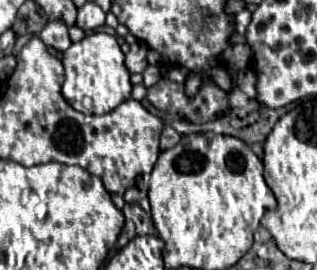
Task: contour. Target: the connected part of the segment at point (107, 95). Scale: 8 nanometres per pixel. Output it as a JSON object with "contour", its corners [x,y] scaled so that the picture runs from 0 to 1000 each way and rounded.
{"contour":[[[290,122],[246,159],[227,159],[196,211],[208,293],[196,307],[196,359],[252,419],[328,426],[410,367],[416,307],[410,270],[391,248],[391,196],[360,130]]]}

